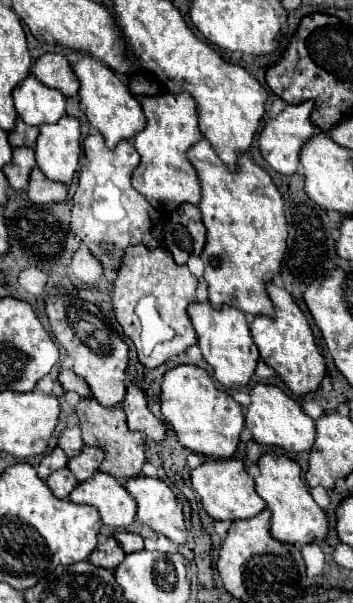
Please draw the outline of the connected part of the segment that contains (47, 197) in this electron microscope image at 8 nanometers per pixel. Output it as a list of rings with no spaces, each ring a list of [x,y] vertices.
[[[33,167],[29,177],[29,187],[27,187],[27,197],[37,205],[59,203],[59,201],[65,201],[67,187],[61,183],[53,183],[37,167]]]

